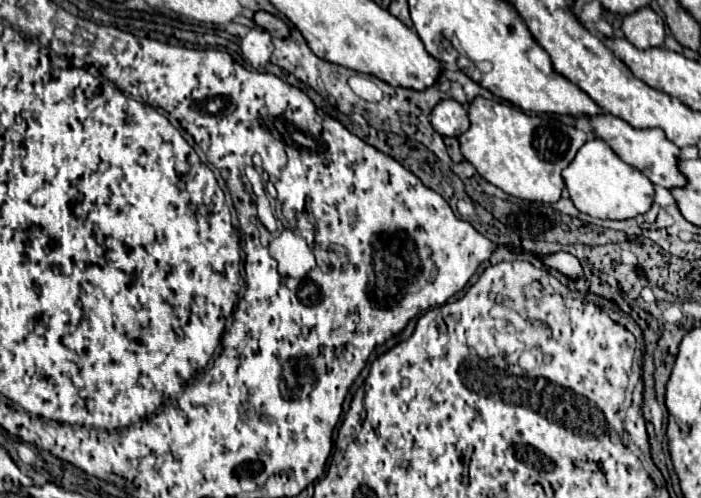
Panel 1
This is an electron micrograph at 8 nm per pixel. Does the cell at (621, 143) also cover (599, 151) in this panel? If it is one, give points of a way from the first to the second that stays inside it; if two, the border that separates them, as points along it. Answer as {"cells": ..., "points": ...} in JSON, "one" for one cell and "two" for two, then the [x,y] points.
{"cells":"two","points":[[595,138],[600,138],[603,142],[609,144],[613,152],[616,152],[617,156],[621,157],[621,160],[643,172],[654,185]]}

